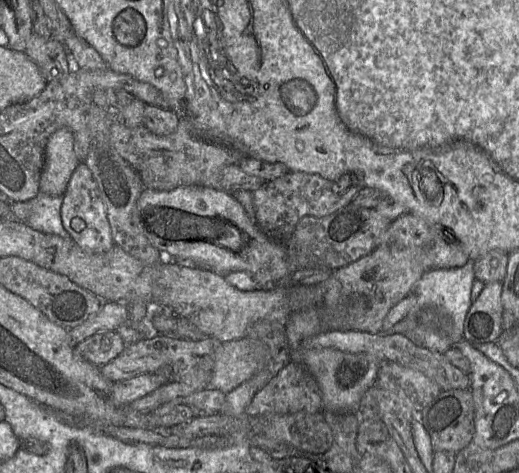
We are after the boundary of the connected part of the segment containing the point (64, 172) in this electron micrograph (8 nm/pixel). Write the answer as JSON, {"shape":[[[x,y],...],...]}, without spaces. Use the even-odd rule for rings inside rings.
{"shape":[[[66,128],[54,132],[45,147],[44,166],[39,183],[40,193],[49,196],[63,195],[78,164],[72,132]]]}

